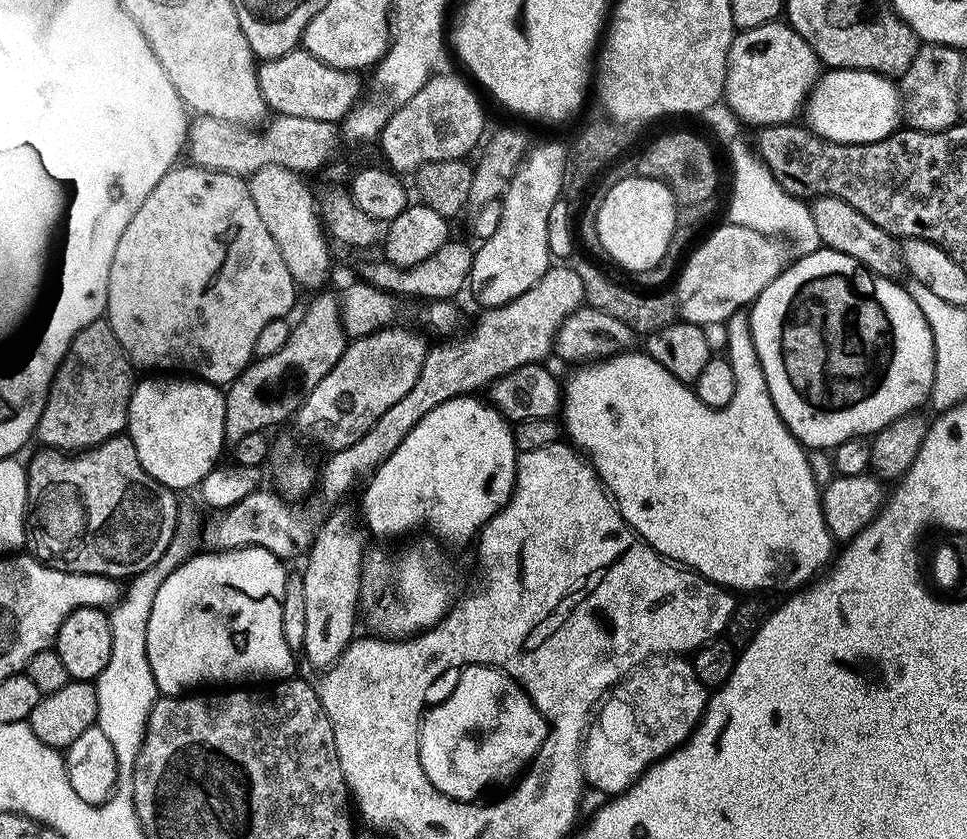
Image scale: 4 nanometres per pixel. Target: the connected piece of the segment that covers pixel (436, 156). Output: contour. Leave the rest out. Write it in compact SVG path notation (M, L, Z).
M434 74L421 90L416 92L406 103L401 104L387 120L378 143L387 161L385 163L396 173L415 173L419 168L431 161L450 161L467 159L468 155L483 141L486 131L486 114L474 92L475 87L461 74L448 74L445 77Z

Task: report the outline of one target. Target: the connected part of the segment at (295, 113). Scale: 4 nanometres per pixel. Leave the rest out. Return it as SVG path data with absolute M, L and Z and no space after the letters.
M307 50L288 52L259 65L260 89L269 109L281 116L294 118L318 118L318 122L336 124L343 121L348 112L360 104L360 80L355 71L335 68L311 56Z

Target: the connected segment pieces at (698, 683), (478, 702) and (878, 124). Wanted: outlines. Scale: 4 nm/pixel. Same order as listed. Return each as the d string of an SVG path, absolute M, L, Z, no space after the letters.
M653 658L640 665L639 668L628 673L615 688L607 693L606 699L599 705L598 716L600 712L600 725L589 727L582 745L582 763L584 766L584 778L589 789L597 788L600 792L605 792L605 797L611 798L620 795L621 792L627 792L628 787L639 778L640 775L647 770L655 761L660 760L664 756L668 756L685 744L692 731L695 730L697 722L702 718L704 709L708 707L709 689L705 688L702 681L698 678L698 674L694 674L692 669L692 661L688 658Z
M469 664L457 676L459 678L450 694L438 706L431 705L421 719L419 764L433 791L471 803L479 799L492 782L506 777L514 766L529 763L536 756L548 733L548 722L523 688L504 671L485 664Z
M857 68L825 71L806 101L807 127L835 144L873 144L902 124L902 92L887 76Z

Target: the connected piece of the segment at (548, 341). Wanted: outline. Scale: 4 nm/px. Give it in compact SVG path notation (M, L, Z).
M551 265L546 274L542 276L526 293L520 294L518 298L504 303L500 307L487 308L481 311L481 315L472 332L466 336L448 338L440 346L433 345L427 356L425 356L420 376L416 384L412 386L410 392L400 399L392 408L388 409L383 416L378 418L378 422L360 438L355 444L348 446L346 449L333 451L324 464L318 476L318 488L321 488L323 496L331 504L339 503L346 498L346 494L353 488L354 484L362 477L371 475L372 472L379 468L380 464L397 449L406 434L415 426L426 413L429 413L434 406L441 405L442 402L448 401L452 397L469 395L475 393L476 389L483 386L487 387L497 378L505 376L512 370L528 364L539 363L543 361L544 356L554 346L556 332L560 328L562 321L569 316L576 308L583 305L584 288L583 282L575 270L575 267Z

